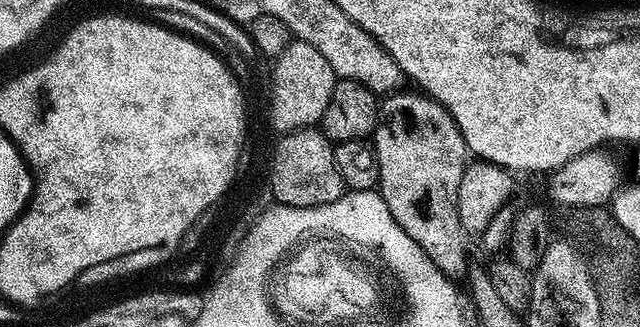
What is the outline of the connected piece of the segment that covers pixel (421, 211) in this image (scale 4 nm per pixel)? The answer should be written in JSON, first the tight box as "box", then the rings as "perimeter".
{"box":[372,92,468,276],"perimeter":[[[421,92],[402,93],[391,93],[381,103],[380,121],[372,135],[374,155],[378,157],[376,189],[388,204],[392,220],[424,248],[438,270],[447,276],[462,274],[468,243],[458,211],[460,180],[468,165],[464,136],[460,136],[456,120],[435,98]]]}

